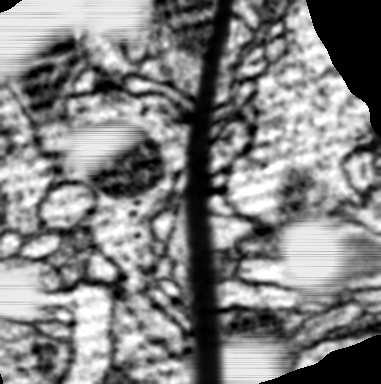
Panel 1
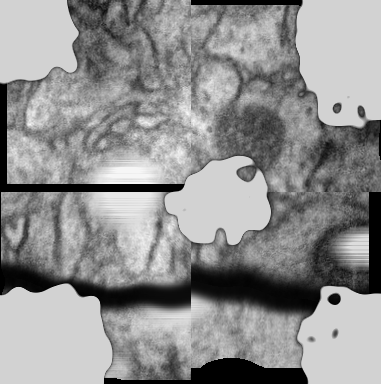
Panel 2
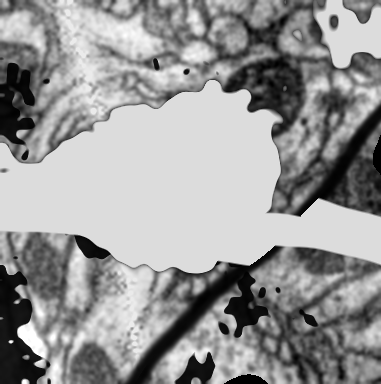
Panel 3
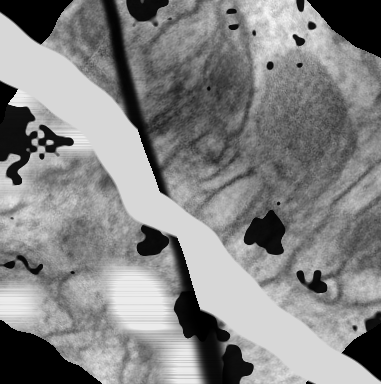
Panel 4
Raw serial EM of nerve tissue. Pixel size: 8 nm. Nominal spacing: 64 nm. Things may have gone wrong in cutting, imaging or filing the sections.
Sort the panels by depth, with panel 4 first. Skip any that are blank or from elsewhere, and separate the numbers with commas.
4, 2, 1, 3

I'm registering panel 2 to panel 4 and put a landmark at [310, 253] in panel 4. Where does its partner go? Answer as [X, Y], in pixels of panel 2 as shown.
[49, 247]

